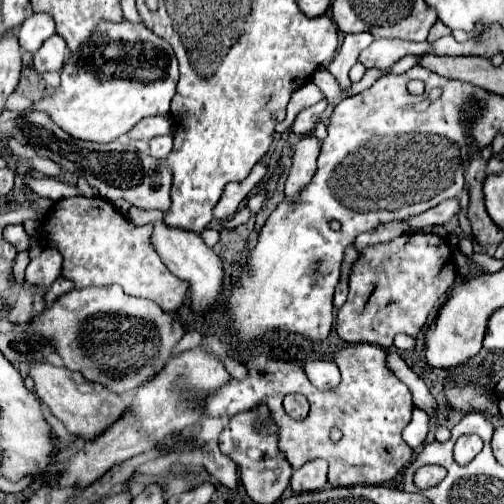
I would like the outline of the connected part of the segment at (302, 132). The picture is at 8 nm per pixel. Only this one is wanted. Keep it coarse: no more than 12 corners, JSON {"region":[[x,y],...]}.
{"region":[[326,101],[302,109],[292,131],[308,137],[320,119]]}

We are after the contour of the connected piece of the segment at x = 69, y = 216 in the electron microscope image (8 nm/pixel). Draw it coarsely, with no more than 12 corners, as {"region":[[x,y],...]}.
{"region":[[102,197],[40,225],[74,289],[118,283],[170,313],[188,283]]}

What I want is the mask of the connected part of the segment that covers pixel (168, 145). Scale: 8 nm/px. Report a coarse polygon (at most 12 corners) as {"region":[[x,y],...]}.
{"region":[[172,137],[150,141],[150,155],[164,159],[172,151]]}

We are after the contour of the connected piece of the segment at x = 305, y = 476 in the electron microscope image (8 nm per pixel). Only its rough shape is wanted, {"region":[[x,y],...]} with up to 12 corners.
{"region":[[310,461],[292,473],[294,493],[328,487],[328,463]]}

